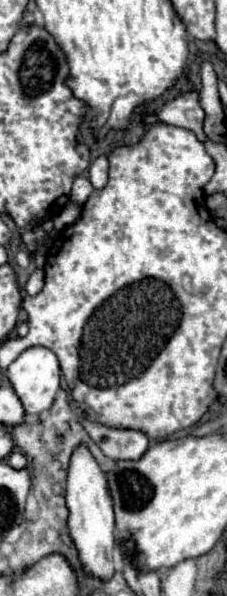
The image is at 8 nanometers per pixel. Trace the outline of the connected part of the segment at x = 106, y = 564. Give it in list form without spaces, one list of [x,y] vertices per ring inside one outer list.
[[[77,445],[67,475],[67,509],[69,509],[69,531],[71,539],[79,549],[79,559],[85,567],[85,573],[91,573],[99,579],[109,579],[115,573],[115,513],[113,513],[113,497],[109,497],[109,483],[105,481],[105,473],[99,463],[87,449],[87,445]]]

